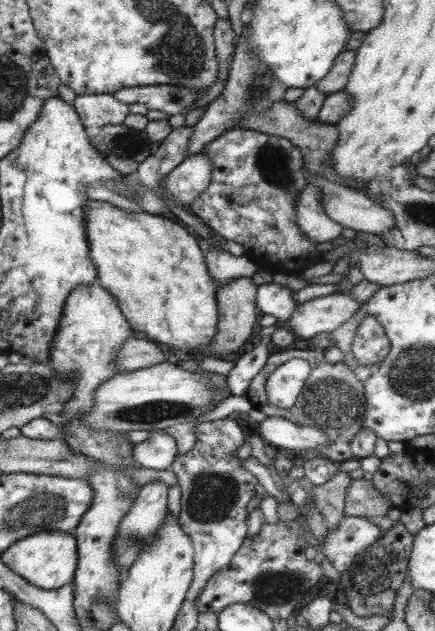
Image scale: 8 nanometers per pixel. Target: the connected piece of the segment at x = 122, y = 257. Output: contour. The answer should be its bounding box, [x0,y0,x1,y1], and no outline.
[84,200,217,351]

